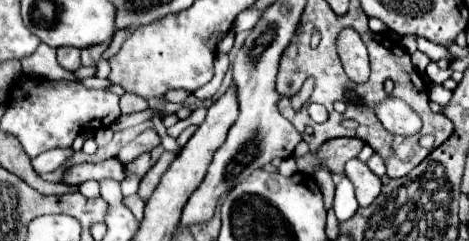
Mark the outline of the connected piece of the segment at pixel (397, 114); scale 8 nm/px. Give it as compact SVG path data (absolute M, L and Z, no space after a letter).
M386 97L384 101L376 103L374 113L380 123L394 135L416 135L422 127L422 119L412 111L412 107L396 97Z

